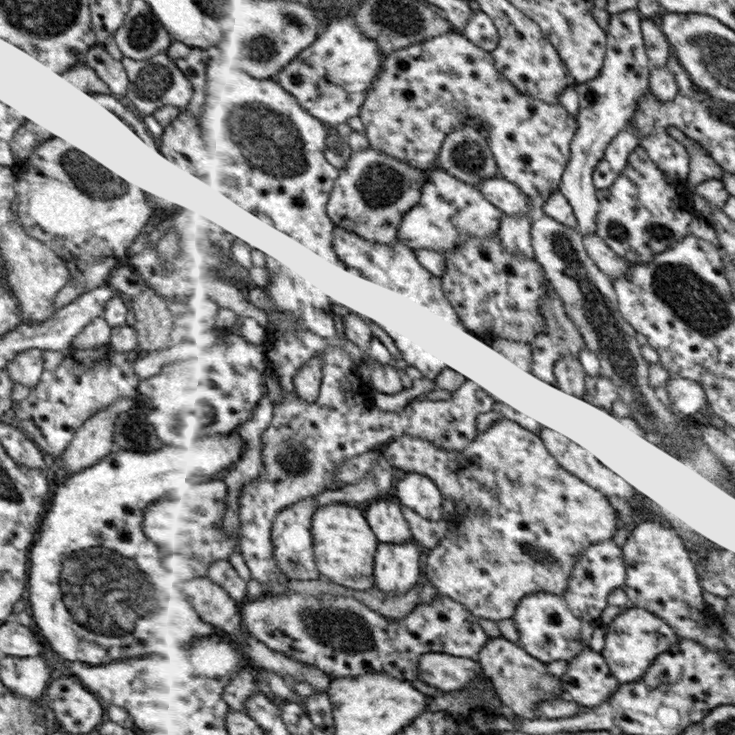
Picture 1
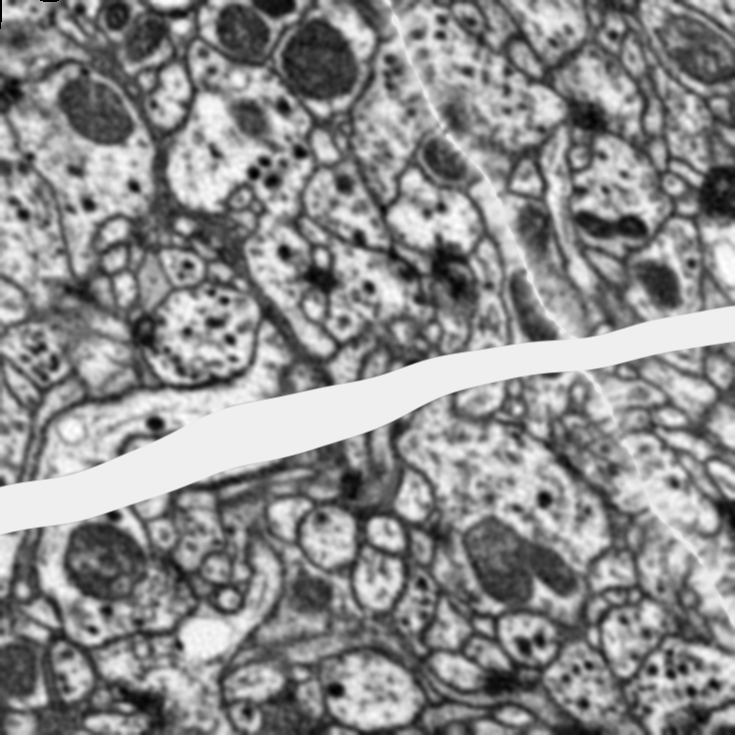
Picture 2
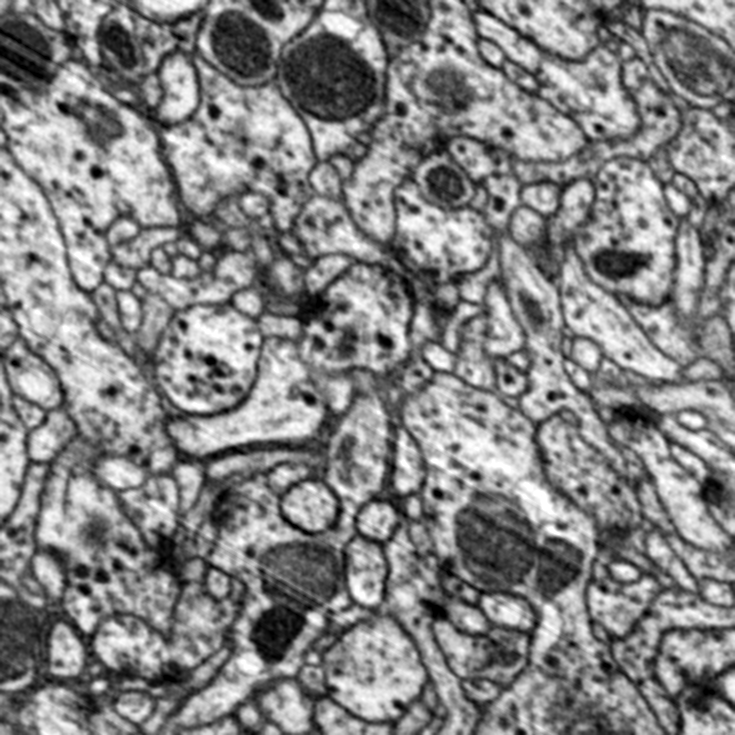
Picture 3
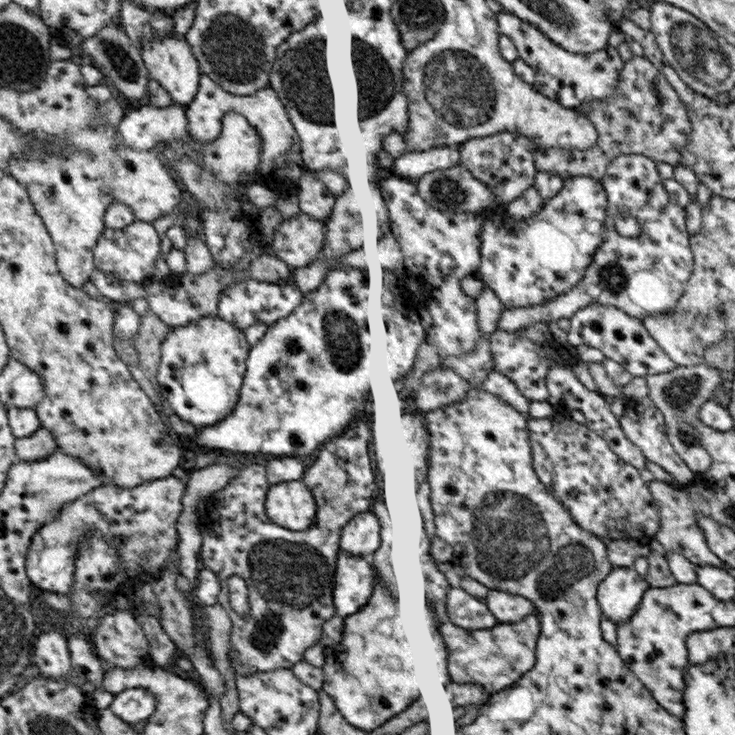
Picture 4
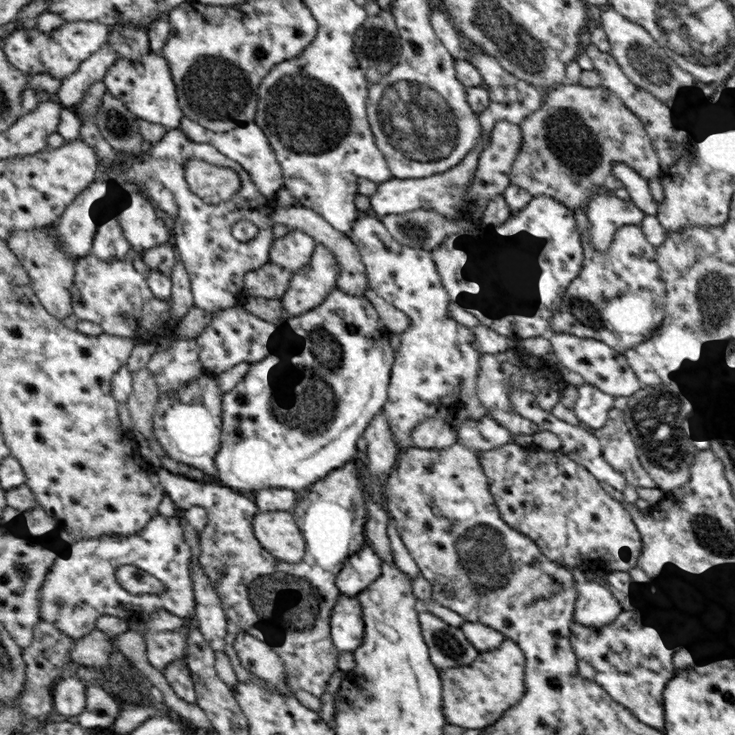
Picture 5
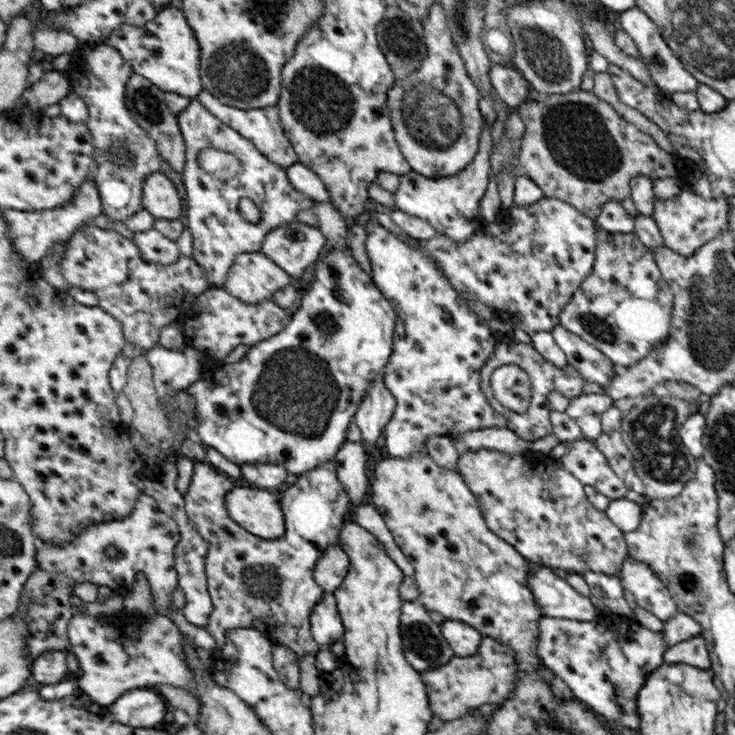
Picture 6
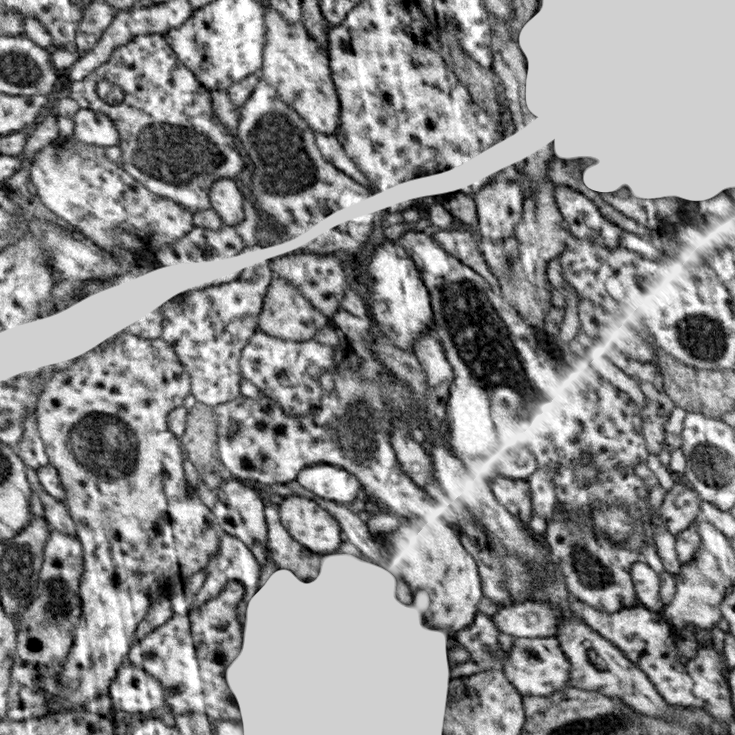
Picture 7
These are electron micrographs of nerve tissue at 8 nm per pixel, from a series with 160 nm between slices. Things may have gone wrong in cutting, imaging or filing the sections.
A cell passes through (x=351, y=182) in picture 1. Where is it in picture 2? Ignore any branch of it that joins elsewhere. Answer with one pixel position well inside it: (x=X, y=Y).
(x=337, y=199)

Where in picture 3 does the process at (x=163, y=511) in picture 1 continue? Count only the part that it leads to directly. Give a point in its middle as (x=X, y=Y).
(x=119, y=472)

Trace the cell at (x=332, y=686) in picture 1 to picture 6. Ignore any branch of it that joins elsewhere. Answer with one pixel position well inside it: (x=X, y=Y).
(x=374, y=708)

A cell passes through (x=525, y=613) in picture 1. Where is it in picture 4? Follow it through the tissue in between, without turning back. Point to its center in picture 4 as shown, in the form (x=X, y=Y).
(x=506, y=608)

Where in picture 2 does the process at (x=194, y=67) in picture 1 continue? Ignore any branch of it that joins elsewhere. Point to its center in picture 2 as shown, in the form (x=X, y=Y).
(x=183, y=29)

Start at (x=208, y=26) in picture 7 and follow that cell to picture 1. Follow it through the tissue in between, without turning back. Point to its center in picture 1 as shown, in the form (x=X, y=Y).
(x=182, y=145)

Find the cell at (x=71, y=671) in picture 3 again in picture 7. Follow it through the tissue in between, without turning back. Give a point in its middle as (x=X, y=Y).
(x=136, y=692)

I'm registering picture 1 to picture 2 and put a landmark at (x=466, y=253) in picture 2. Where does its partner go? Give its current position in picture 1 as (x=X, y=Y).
(x=493, y=259)

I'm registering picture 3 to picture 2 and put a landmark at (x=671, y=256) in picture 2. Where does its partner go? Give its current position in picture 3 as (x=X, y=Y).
(x=679, y=281)

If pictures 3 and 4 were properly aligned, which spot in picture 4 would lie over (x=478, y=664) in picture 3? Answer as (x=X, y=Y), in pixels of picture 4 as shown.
(x=489, y=662)

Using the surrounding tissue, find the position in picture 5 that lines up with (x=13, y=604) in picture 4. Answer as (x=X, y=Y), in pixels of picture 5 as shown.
(x=18, y=650)

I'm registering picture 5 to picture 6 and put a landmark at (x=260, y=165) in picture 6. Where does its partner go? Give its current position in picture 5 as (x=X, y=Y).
(x=248, y=183)

